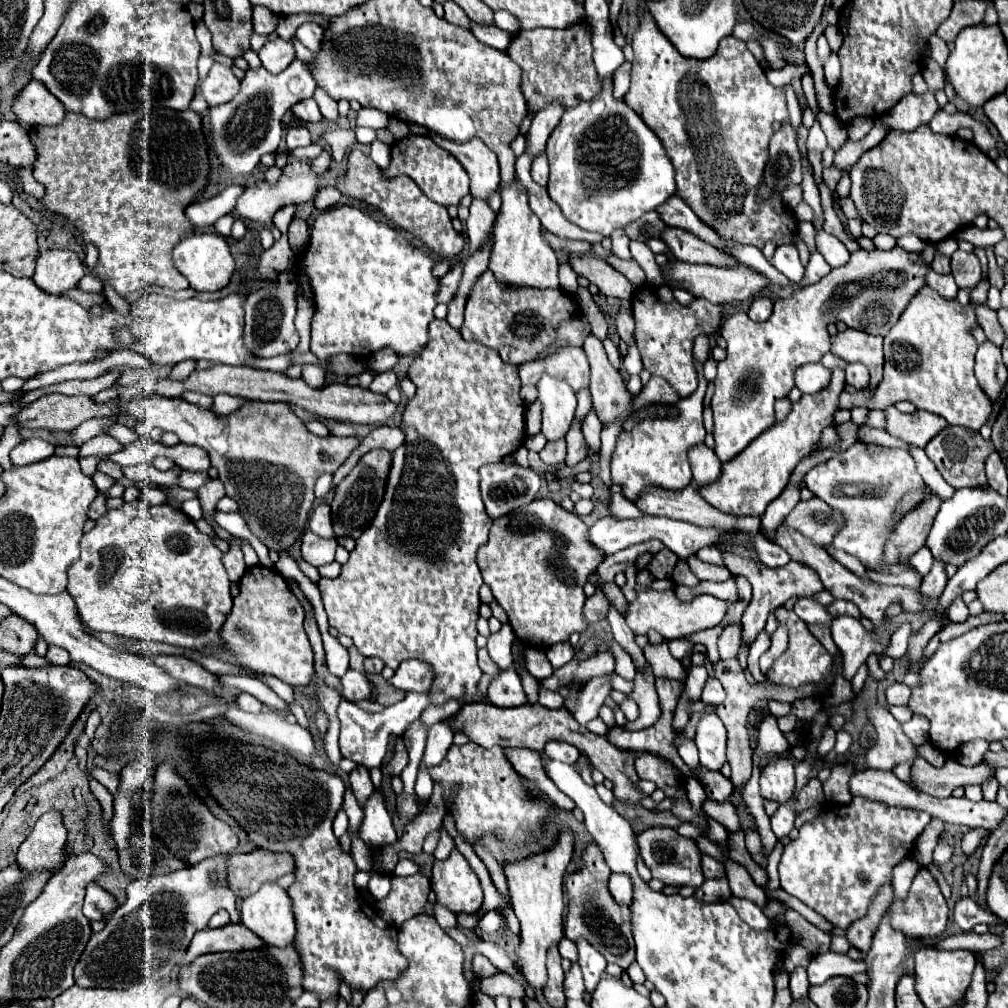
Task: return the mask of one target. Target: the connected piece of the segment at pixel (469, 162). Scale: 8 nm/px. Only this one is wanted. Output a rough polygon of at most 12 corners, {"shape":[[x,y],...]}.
{"shape":[[428,136],[464,166],[470,192],[486,200],[500,186],[500,170],[482,140],[452,142]]}

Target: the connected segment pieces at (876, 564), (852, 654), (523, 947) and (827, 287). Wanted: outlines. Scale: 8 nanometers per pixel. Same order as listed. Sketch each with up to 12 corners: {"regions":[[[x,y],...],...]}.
{"regions":[[[864,442],[812,468],[804,486],[842,512],[834,546],[882,562],[900,496],[924,480],[908,450]],[[852,616],[832,620],[832,638],[852,680],[872,652],[882,656],[888,636],[866,632]],[[572,832],[506,862],[520,920],[520,968],[544,988],[562,938],[562,878]],[[902,246],[722,322],[712,396],[726,462],[776,424],[828,324],[886,336],[930,264]]]}

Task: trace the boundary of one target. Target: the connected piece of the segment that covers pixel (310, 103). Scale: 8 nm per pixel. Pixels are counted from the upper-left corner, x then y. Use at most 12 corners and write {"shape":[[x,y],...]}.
{"shape":[[312,98],[294,104],[294,112],[304,122],[320,122],[322,114]]}

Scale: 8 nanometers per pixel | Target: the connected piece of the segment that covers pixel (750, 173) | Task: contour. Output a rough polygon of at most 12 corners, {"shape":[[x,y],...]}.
{"shape":[[644,14],[624,102],[724,242],[790,244],[760,200],[788,118],[742,40],[684,58]]}

